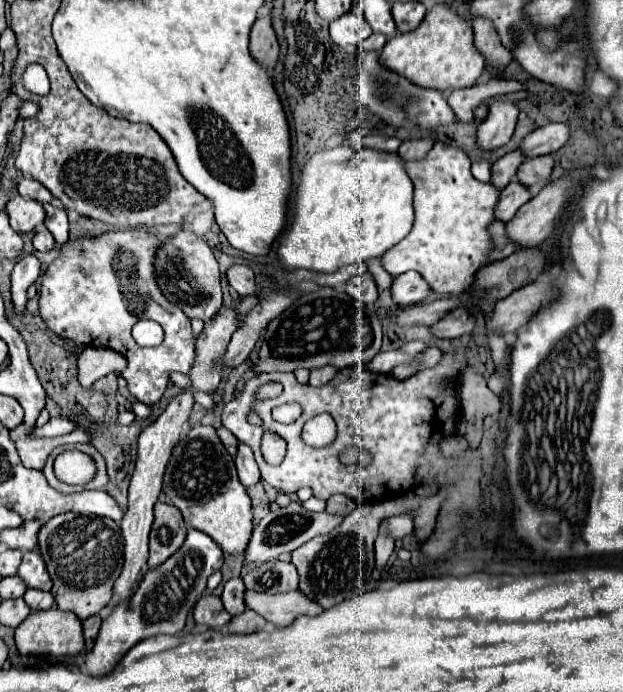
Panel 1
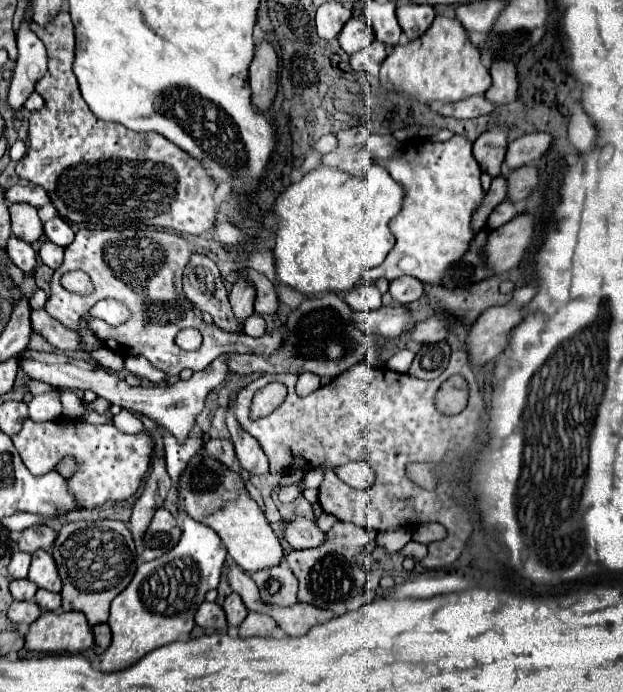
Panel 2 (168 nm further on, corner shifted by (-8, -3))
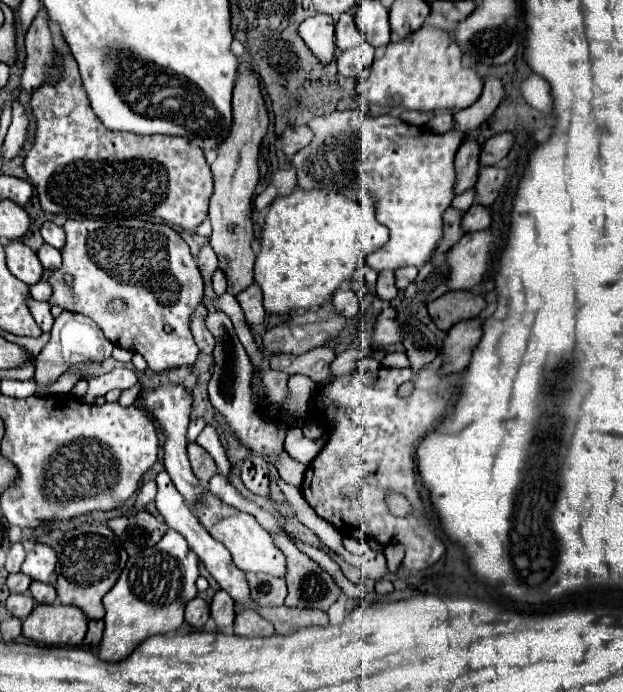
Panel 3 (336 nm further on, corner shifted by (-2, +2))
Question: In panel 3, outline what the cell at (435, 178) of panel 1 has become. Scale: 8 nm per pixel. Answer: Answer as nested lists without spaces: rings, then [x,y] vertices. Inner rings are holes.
[[[358,110],[330,112],[308,122],[314,138],[292,158],[292,166],[298,174],[298,186],[304,190],[330,190],[332,186],[332,190],[342,196],[356,194],[358,188],[368,190],[376,202],[376,220],[390,230],[390,238],[382,248],[370,252],[366,262],[376,272],[404,266],[422,268],[442,238],[442,212],[452,204],[454,198],[454,156],[462,144],[462,134],[432,134],[426,126],[414,126],[390,114],[378,118],[360,116],[356,128],[360,148],[352,152],[354,146],[346,134],[348,124],[352,126],[352,112]],[[334,128],[338,130],[336,146],[332,144]]]

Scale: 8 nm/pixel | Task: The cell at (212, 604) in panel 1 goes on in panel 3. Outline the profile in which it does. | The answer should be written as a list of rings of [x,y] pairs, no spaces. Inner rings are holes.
[[[194,598],[186,604],[186,610],[184,610],[184,620],[194,626],[194,628],[202,628],[206,624],[210,616],[210,608],[208,604],[202,600],[202,598]]]

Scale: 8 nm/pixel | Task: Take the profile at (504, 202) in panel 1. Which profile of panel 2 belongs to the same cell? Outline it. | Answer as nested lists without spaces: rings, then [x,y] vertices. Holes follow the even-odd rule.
[[[502,201],[502,203],[494,209],[494,213],[488,217],[488,229],[498,229],[500,225],[508,223],[508,221],[510,221],[512,217],[516,217],[516,215],[518,215],[516,205],[510,203],[510,201]]]

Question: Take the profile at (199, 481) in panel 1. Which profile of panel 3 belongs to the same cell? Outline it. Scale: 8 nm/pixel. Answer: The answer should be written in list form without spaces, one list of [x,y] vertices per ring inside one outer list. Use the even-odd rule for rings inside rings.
[[[204,492],[202,500],[198,502],[196,508],[192,508],[192,512],[202,522],[202,526],[210,532],[210,536],[216,538],[218,542],[222,542],[230,550],[234,564],[242,572],[264,572],[264,574],[272,574],[272,576],[286,576],[286,558],[274,546],[272,536],[256,522],[254,516],[244,514],[236,508],[230,508],[228,504],[222,504],[210,492]]]

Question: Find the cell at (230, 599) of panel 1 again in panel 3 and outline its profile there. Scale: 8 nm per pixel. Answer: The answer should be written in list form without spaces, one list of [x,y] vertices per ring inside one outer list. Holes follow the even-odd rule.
[[[218,590],[212,598],[212,604],[210,604],[210,616],[214,618],[218,630],[228,630],[234,622],[234,600],[224,592],[224,590]]]

